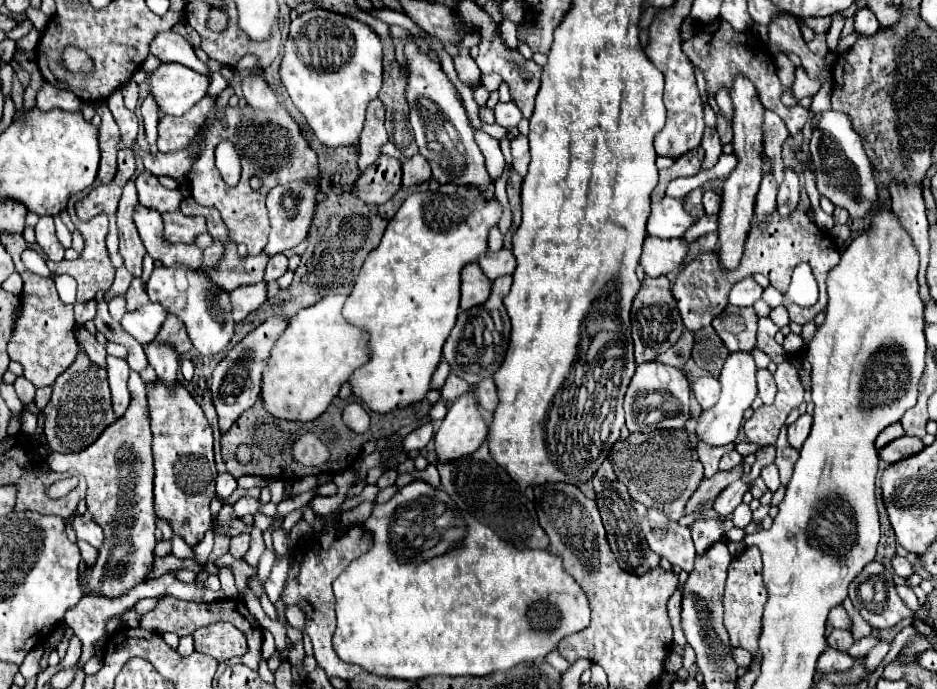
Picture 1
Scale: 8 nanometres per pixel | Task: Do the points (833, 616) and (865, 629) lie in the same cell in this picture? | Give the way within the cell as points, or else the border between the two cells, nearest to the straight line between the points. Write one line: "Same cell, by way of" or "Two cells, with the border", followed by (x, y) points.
Two cells, with the border (842, 604), (844, 606), (844, 609), (846, 610), (846, 613), (848, 614), (848, 617), (851, 619), (850, 630)

